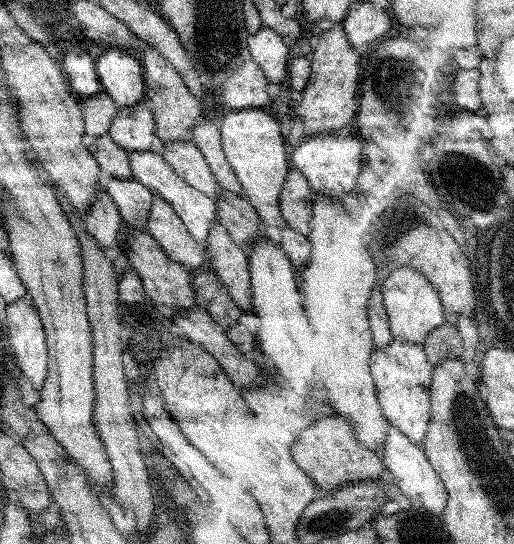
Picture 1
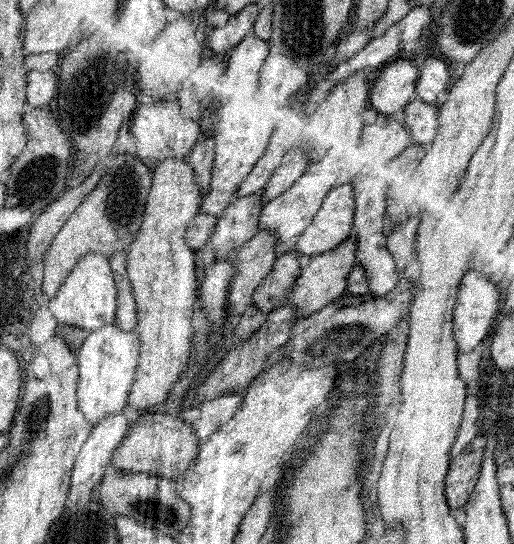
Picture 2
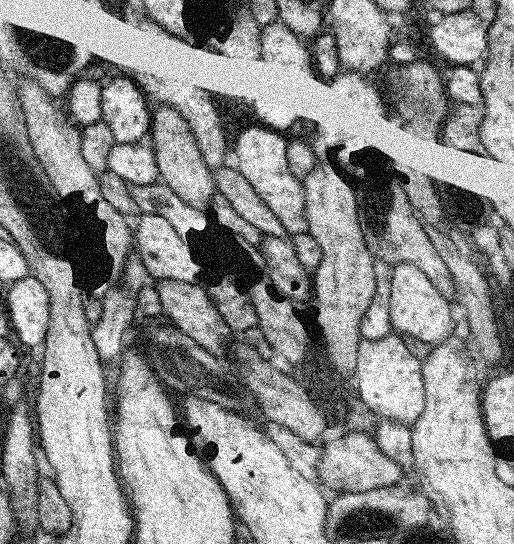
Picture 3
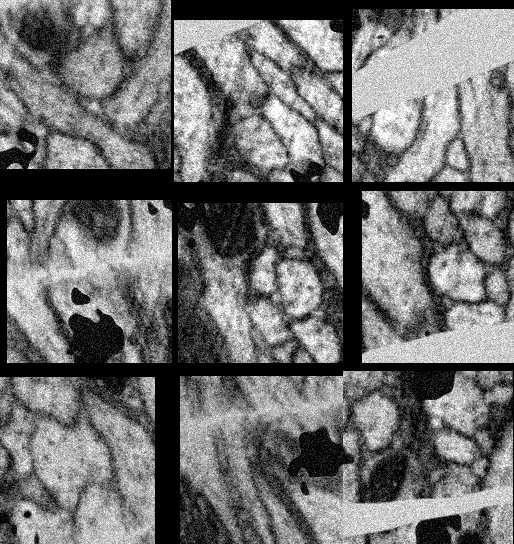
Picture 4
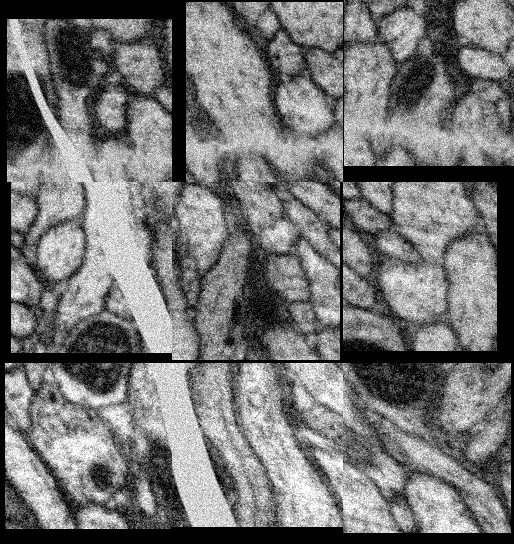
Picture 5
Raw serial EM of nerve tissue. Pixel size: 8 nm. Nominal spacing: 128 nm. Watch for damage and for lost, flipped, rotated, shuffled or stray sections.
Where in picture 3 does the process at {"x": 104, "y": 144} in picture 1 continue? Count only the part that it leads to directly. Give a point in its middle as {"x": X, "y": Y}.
{"x": 114, "y": 190}

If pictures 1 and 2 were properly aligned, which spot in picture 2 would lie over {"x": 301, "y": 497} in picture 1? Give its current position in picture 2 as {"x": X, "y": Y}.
{"x": 206, "y": 498}

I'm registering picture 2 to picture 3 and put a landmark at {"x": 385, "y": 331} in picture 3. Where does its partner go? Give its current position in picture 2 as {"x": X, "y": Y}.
{"x": 113, "y": 308}

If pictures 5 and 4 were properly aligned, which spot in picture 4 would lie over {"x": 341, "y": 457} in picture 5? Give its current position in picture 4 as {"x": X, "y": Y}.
{"x": 337, "y": 506}

